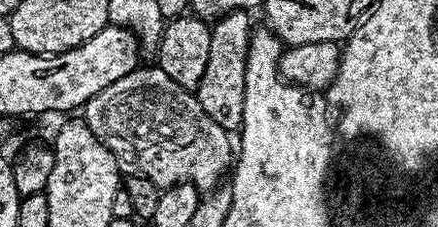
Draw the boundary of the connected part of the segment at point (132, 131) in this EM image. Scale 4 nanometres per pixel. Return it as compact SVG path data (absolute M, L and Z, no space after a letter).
M140 67L133 70L125 79L109 83L105 91L93 95L85 106L85 120L93 135L119 161L120 166L131 168L132 174L147 177L160 190L170 185L179 185L189 181L200 191L210 191L220 184L223 176L228 176L233 165L233 141L228 130L222 129L201 107L198 96L192 90L181 87L157 67Z

